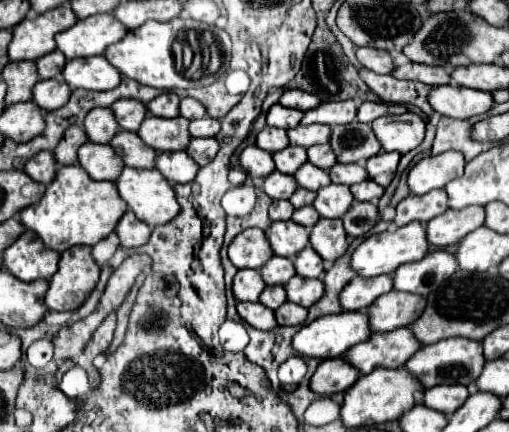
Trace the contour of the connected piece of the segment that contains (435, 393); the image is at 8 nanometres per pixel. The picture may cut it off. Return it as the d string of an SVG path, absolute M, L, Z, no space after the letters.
M456 385L432 387L424 393L424 405L444 415L452 415L466 399L468 399L468 389Z

